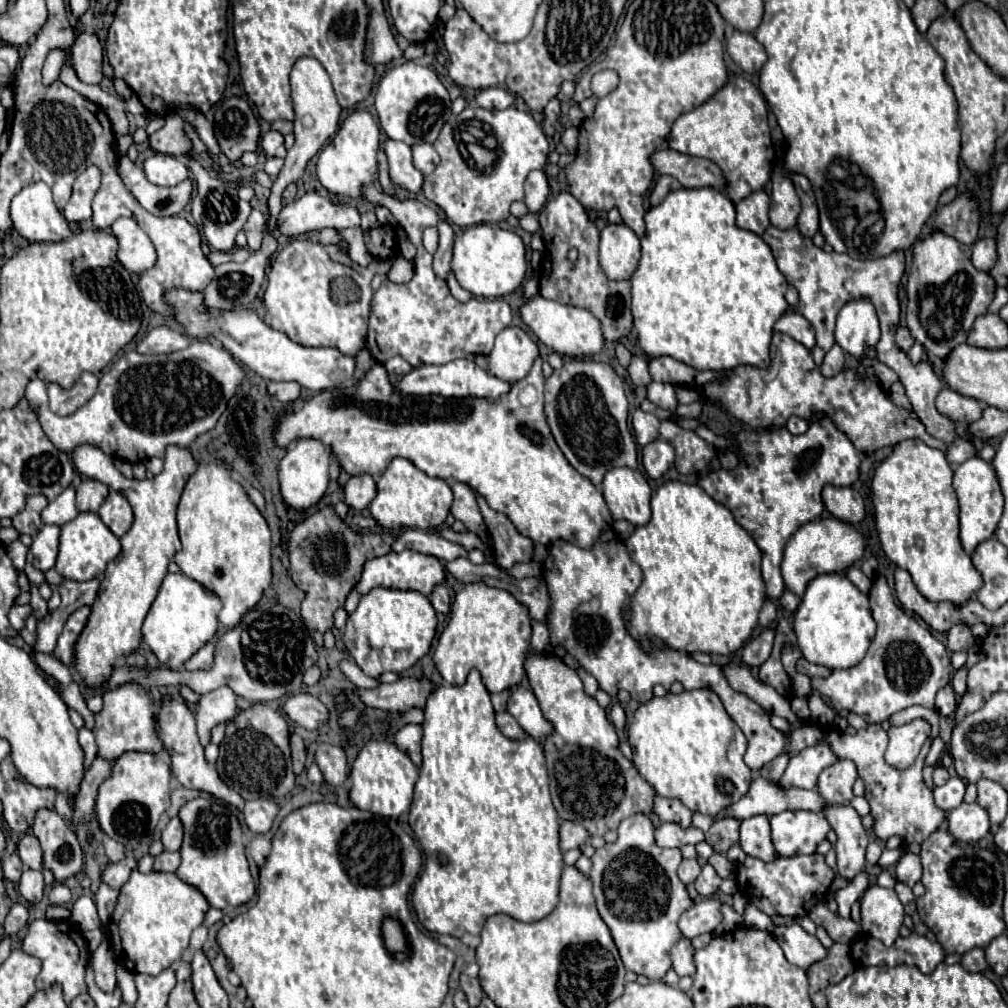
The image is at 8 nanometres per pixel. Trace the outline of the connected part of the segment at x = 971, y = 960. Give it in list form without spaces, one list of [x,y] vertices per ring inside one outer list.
[[[975,947],[975,949],[967,951],[967,953],[961,957],[961,965],[963,965],[967,971],[985,971],[985,969],[987,969],[987,961],[985,961],[983,949],[981,949],[981,947]]]

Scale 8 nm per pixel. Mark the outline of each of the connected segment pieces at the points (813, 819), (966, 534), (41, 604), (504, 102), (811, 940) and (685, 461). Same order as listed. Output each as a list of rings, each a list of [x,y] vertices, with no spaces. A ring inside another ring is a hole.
[[[783,811],[771,817],[771,837],[775,851],[783,857],[809,855],[827,837],[829,823],[819,813]]]
[[[971,457],[959,465],[959,469],[955,471],[955,477],[953,477],[953,487],[959,497],[959,507],[961,507],[961,535],[959,535],[961,545],[971,555],[979,543],[991,539],[995,533],[995,527],[1003,513],[1001,487],[999,487],[993,467],[987,461],[983,461],[981,457]]]
[[[30,583],[31,588],[31,600],[30,605],[33,609],[34,615],[37,619],[37,621],[42,621],[44,617],[49,613],[47,601],[42,599],[39,588],[36,585],[33,585],[33,583]]]
[[[489,87],[489,89],[481,89],[475,95],[475,103],[483,109],[507,109],[513,105],[513,95],[507,89]]]
[[[793,923],[791,927],[777,927],[775,939],[785,951],[787,961],[801,969],[809,969],[813,963],[827,957],[827,949],[819,943],[819,939],[815,935],[809,935],[797,923]]]
[[[663,421],[659,439],[675,447],[675,467],[679,473],[709,471],[715,457],[715,447],[703,441],[695,431],[685,431],[675,421]]]

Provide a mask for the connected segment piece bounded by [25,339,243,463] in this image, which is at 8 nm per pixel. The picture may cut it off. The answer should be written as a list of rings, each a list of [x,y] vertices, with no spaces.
[[[193,341],[187,349],[167,353],[167,355],[141,355],[137,351],[125,353],[119,357],[109,371],[105,371],[99,379],[99,389],[93,399],[83,405],[77,413],[69,417],[59,417],[49,411],[45,397],[45,383],[41,379],[29,381],[25,389],[25,397],[29,399],[33,411],[37,413],[47,437],[65,453],[79,445],[95,445],[103,453],[125,459],[129,463],[141,463],[149,457],[165,455],[167,445],[189,447],[201,433],[215,427],[217,419],[225,411],[225,401],[233,397],[237,385],[243,379],[243,369],[233,361],[231,353],[211,341]]]

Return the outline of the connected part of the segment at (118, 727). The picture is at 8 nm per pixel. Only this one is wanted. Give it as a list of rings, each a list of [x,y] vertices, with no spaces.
[[[121,685],[117,689],[103,693],[103,709],[95,713],[95,741],[97,755],[105,761],[115,761],[125,751],[149,751],[159,753],[163,749],[157,733],[155,733],[155,713],[157,699],[145,693],[139,685]]]

